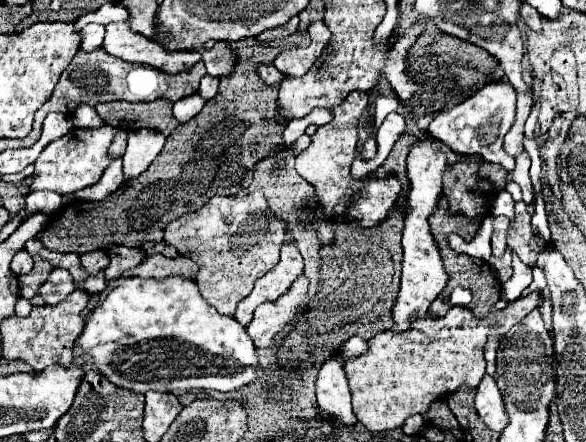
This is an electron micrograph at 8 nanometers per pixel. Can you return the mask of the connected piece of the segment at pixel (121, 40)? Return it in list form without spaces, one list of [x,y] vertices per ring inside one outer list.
[[[128,23],[106,25],[106,37],[104,37],[102,49],[126,63],[150,65],[168,75],[190,69],[194,63],[200,61],[200,53],[196,51],[168,53],[154,39],[146,39],[144,35],[130,31]]]

